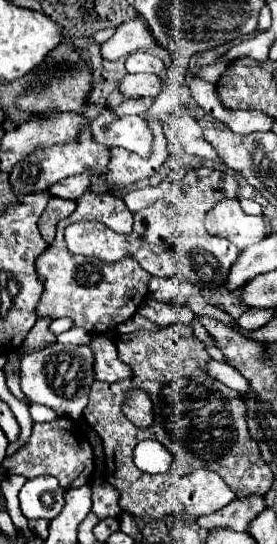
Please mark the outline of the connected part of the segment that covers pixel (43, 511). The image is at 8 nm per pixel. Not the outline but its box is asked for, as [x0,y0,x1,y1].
[20,476,64,520]

